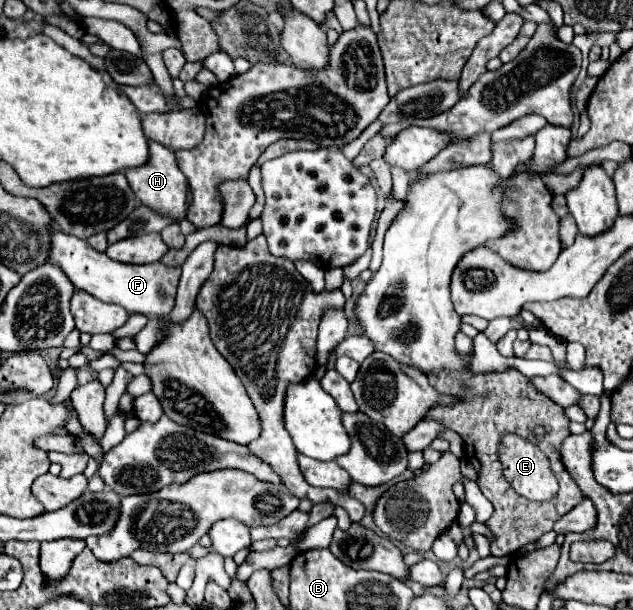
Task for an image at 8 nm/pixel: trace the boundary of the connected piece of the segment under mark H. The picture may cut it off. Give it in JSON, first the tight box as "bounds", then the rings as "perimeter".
{"bounds":[125,140,189,220],"perimeter":[[[149,140],[149,160],[141,168],[127,168],[125,176],[129,180],[131,190],[135,192],[135,196],[145,206],[149,206],[149,208],[153,208],[153,210],[157,210],[161,214],[173,216],[175,220],[185,216],[185,210],[187,210],[187,204],[189,204],[187,202],[187,192],[189,192],[187,178],[179,170],[179,166],[175,162],[175,154],[169,148]]]}

